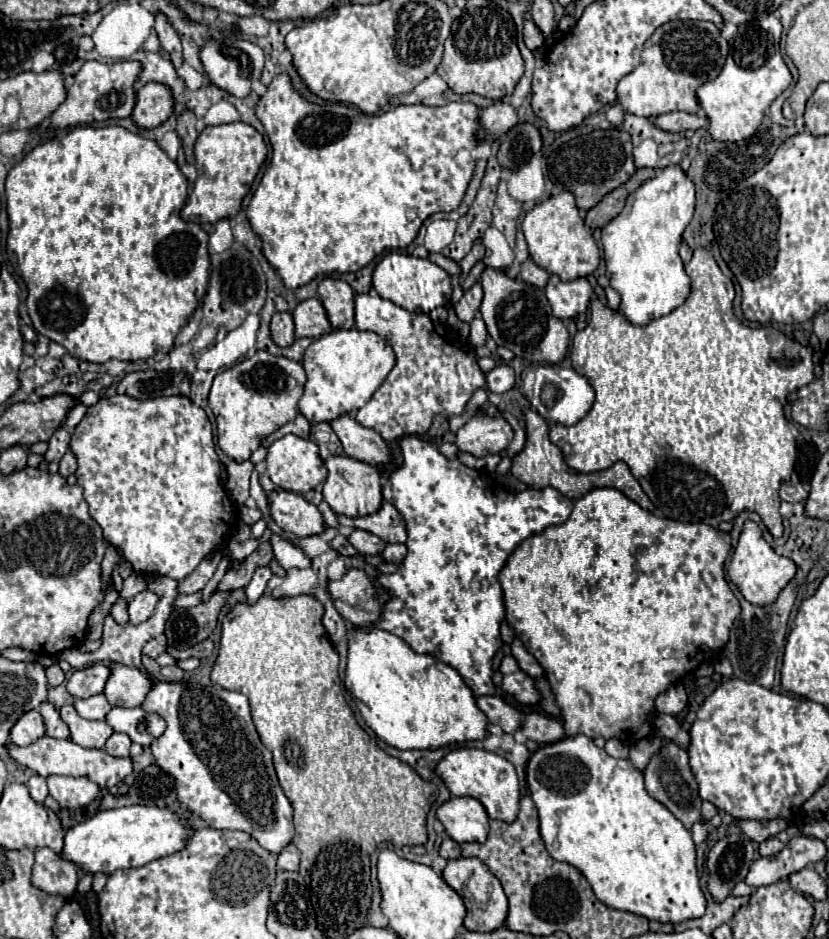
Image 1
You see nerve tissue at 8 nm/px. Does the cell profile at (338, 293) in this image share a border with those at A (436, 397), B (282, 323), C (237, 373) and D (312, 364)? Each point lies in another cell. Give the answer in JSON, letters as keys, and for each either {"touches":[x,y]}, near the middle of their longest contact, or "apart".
{"A":{"touches":[354,310]},"B":"apart","C":"apart","D":{"touches":[343,328]}}

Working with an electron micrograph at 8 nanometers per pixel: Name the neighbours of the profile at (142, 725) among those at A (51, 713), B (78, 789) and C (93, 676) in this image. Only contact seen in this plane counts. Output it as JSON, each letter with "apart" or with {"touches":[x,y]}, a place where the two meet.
{"A":"apart","B":"apart","C":"apart"}

